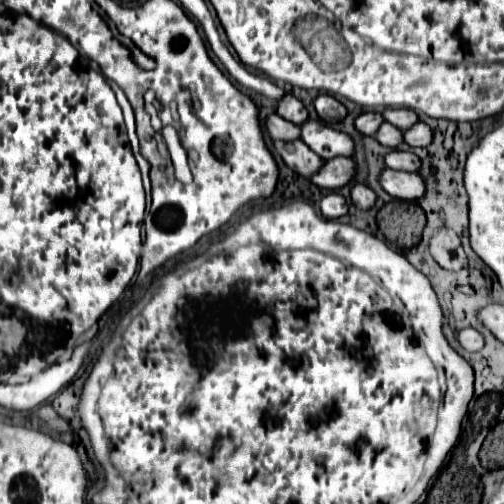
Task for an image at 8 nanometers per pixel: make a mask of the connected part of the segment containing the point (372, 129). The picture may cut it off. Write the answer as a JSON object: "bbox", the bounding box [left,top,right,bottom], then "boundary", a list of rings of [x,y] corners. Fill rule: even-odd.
{"bbox":[356,112,384,136],"boundary":[[[366,112],[366,114],[360,114],[356,118],[356,128],[358,128],[358,132],[362,132],[366,136],[374,136],[382,122],[384,122],[382,114],[378,114],[378,112]]]}

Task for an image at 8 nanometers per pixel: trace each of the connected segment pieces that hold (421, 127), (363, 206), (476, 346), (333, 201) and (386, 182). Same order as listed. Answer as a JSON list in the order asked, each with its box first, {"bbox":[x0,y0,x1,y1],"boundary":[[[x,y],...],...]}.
[{"bbox":[404,122,432,148],"boundary":[[[424,122],[414,124],[410,130],[404,132],[404,142],[408,146],[412,146],[412,148],[416,148],[416,146],[428,146],[432,142],[432,130],[430,130],[430,126],[424,124]]]},{"bbox":[352,184,376,210],"boundary":[[[356,184],[352,188],[352,202],[356,208],[360,210],[370,210],[374,204],[376,204],[376,194],[374,190],[370,190],[368,186],[364,184]]]},{"bbox":[458,328,484,352],"boundary":[[[464,328],[464,330],[460,330],[458,332],[458,340],[460,340],[462,348],[468,350],[468,352],[478,352],[484,346],[484,336],[476,328]]]},{"bbox":[320,192,348,218],"boundary":[[[330,192],[328,196],[324,196],[320,200],[320,210],[322,210],[324,218],[340,218],[348,212],[348,206],[346,206],[346,200],[342,194]]]},{"bbox":[380,168,426,200],"boundary":[[[386,168],[380,178],[382,188],[400,200],[420,200],[426,194],[426,182],[420,174],[410,172],[398,172]]]}]

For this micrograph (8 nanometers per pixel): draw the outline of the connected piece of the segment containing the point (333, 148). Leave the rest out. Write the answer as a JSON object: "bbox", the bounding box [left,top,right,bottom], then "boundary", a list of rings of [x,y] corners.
{"bbox":[300,120,354,160],"boundary":[[[314,120],[302,124],[300,130],[302,140],[324,160],[330,160],[334,156],[354,156],[354,140],[340,130]]]}

